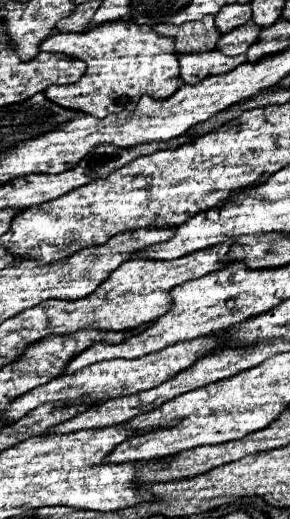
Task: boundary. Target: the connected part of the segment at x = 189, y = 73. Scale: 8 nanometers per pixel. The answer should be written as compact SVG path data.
M213 49L207 53L181 53L179 55L179 69L181 69L181 79L185 83L199 83L207 75L227 73L245 61L247 61L245 55L227 57L221 51Z

